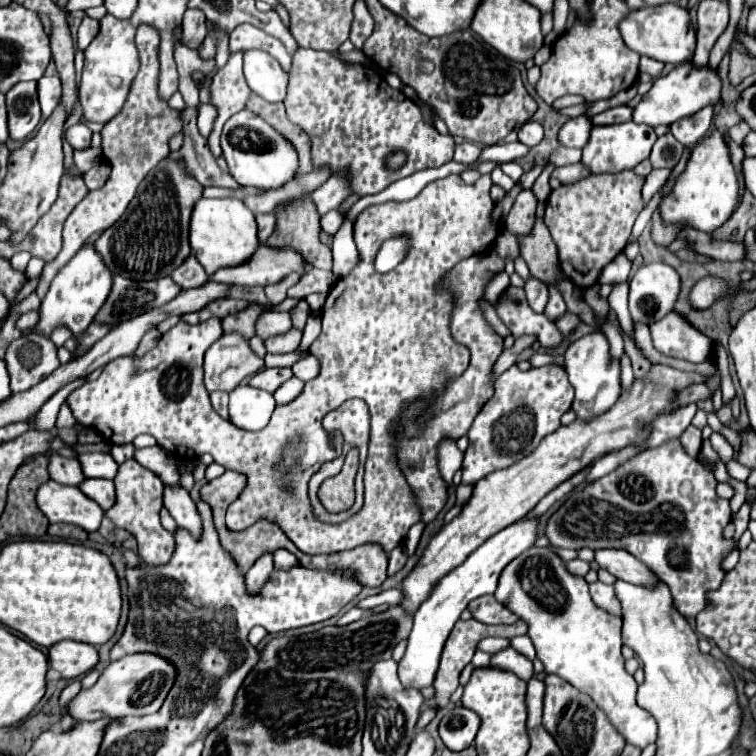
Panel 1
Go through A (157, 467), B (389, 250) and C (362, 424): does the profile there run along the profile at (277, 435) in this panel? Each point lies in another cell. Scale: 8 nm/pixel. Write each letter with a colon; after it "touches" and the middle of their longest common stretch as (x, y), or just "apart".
A: touches (168, 452)
B: touches (401, 258)
C: touches (369, 422)

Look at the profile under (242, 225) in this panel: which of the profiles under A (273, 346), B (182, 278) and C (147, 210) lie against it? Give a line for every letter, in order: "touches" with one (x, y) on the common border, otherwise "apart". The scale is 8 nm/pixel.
A: apart
B: touches (201, 265)
C: touches (189, 225)

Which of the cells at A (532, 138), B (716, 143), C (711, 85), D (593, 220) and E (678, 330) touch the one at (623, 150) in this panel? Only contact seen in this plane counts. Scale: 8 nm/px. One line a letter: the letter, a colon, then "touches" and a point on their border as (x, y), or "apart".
A: apart
B: apart
C: touches (642, 123)
D: touches (611, 173)
E: apart

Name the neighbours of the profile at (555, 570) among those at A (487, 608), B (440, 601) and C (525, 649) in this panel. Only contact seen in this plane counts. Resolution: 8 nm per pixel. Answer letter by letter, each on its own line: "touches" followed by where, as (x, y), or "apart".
A: touches (505, 606)
B: touches (507, 564)
C: touches (532, 643)

